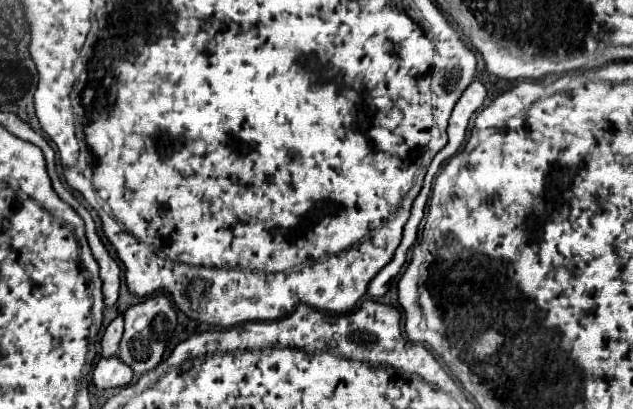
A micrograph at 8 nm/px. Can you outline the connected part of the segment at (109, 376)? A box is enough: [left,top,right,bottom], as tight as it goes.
[93,355,133,389]

